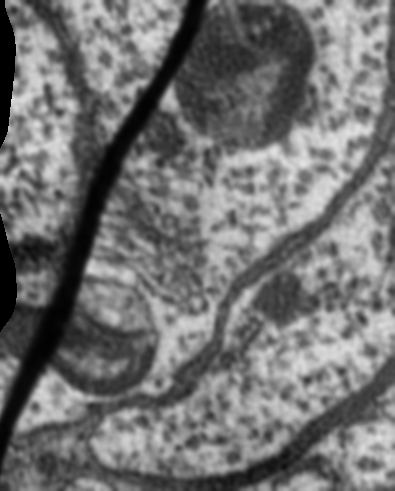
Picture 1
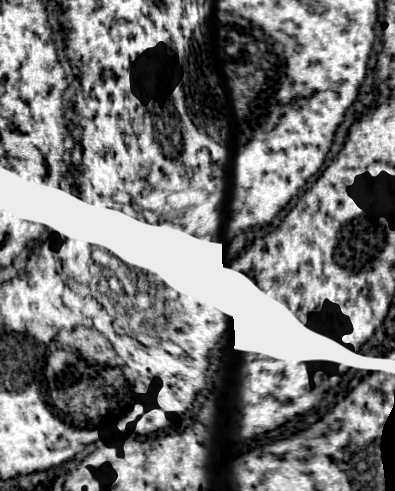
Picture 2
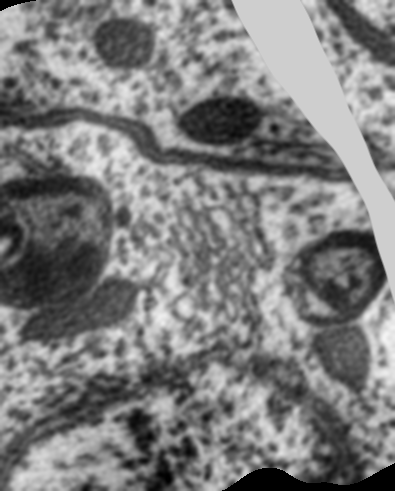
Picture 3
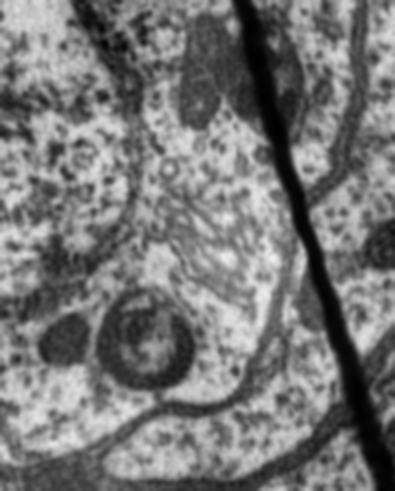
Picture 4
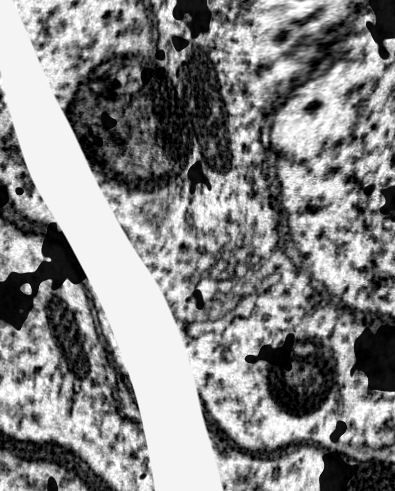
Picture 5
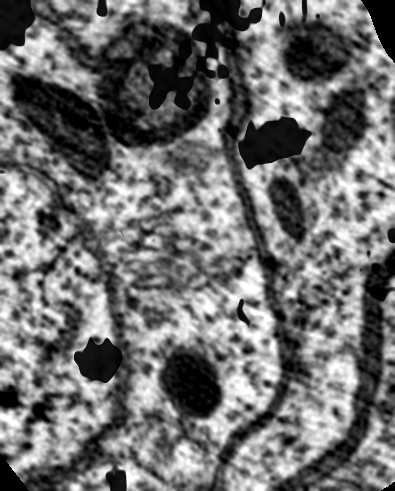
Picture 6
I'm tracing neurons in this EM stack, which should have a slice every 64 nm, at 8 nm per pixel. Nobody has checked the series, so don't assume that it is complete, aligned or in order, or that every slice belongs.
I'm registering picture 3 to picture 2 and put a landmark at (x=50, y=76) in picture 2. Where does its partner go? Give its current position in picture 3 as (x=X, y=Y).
(x=123, y=431)

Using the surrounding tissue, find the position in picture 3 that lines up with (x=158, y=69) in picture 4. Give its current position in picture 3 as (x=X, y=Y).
(x=74, y=360)

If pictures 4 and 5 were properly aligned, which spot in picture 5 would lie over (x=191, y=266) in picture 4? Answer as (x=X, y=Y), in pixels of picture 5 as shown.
(x=247, y=308)

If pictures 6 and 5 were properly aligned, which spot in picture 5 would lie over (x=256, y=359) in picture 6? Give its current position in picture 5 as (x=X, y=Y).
(x=237, y=409)

